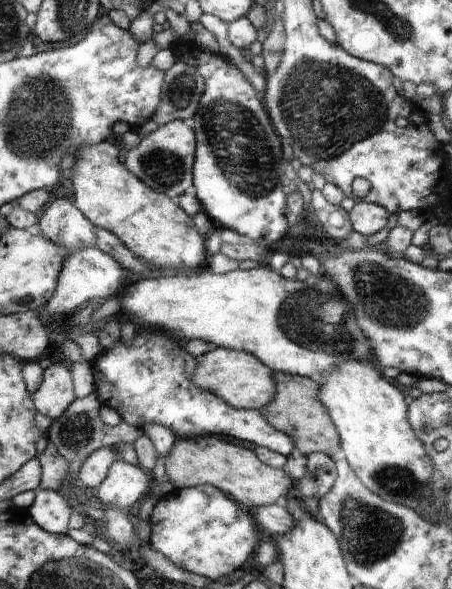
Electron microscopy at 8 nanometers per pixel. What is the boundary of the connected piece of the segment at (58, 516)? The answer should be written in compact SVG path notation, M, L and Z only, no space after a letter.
M40 485L34 490L35 497L29 506L31 517L52 534L65 535L69 523L69 503L57 490L43 489Z

